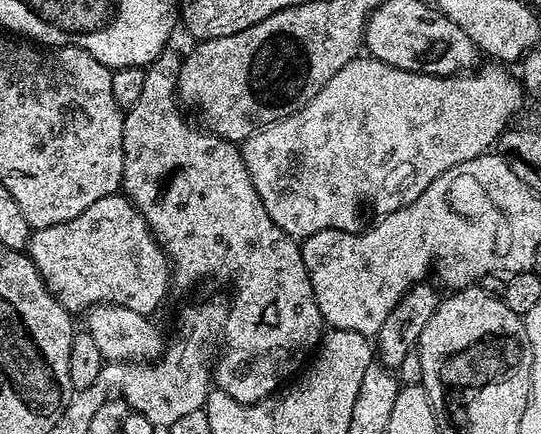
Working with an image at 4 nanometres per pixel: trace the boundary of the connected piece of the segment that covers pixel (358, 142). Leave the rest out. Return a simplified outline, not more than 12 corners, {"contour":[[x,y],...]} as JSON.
{"contour":[[368,55],[240,146],[294,239],[356,233],[490,152],[504,64]]}

